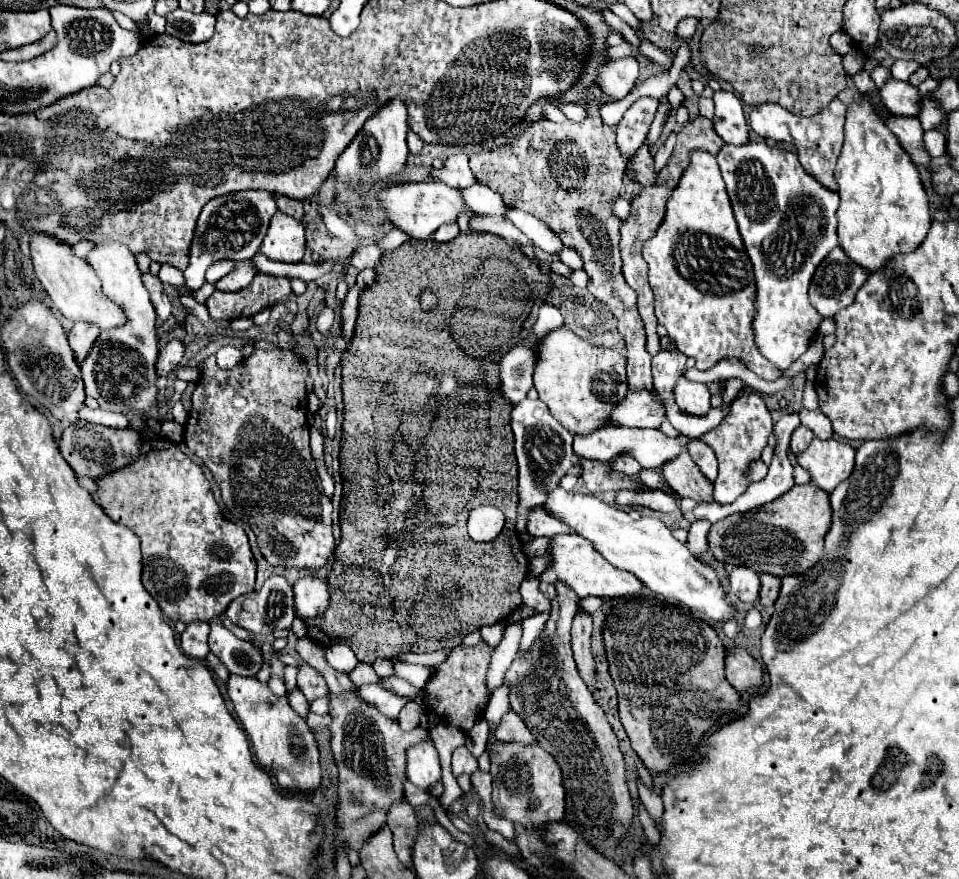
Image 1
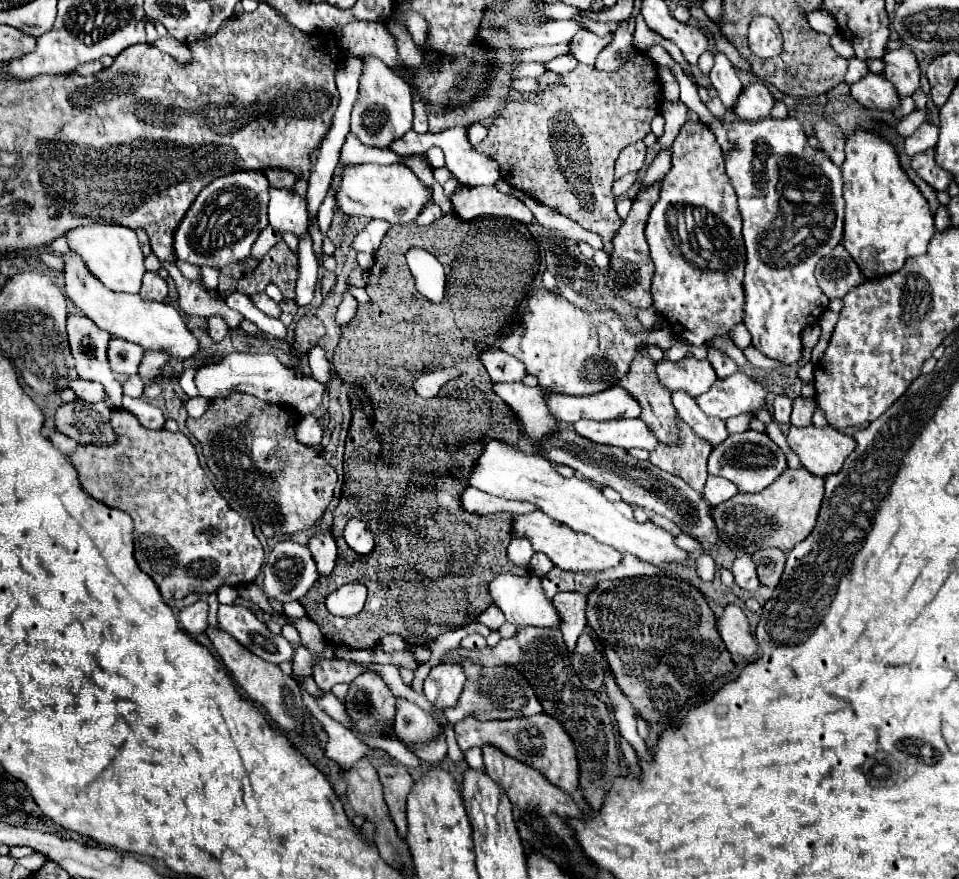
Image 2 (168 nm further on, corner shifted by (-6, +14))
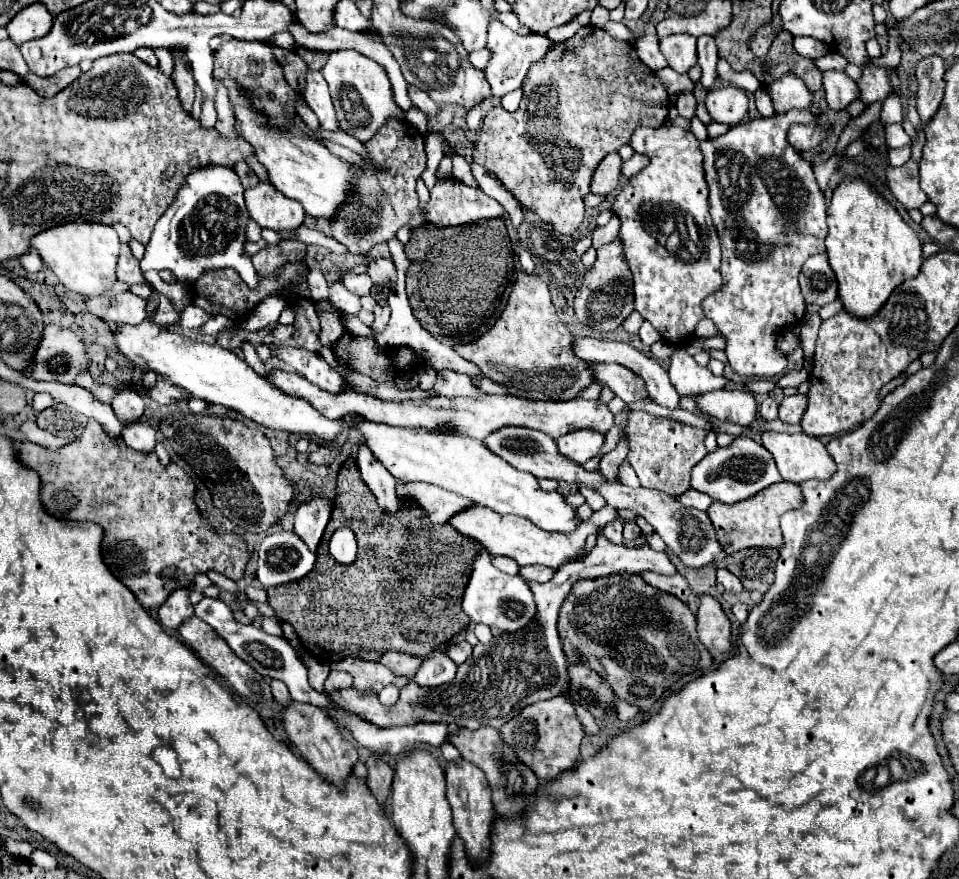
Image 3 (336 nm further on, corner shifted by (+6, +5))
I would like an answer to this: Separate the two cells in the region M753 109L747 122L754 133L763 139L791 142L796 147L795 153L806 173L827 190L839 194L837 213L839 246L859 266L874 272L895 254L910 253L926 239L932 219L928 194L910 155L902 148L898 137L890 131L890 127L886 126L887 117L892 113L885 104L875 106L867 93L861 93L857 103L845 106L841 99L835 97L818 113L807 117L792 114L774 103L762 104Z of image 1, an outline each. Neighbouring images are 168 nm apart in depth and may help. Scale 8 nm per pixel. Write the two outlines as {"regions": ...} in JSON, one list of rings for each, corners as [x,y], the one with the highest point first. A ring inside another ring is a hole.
{"regions":[[[[861,93],[857,103],[847,106],[843,126],[844,141],[834,172],[835,182],[839,188],[839,246],[846,251],[850,259],[869,272],[884,266],[884,263],[895,254],[916,250],[926,239],[932,219],[928,194],[920,180],[920,172],[910,155],[902,148],[898,137],[890,131],[889,126],[886,126],[887,117],[890,115],[891,110],[885,104],[875,106],[867,93]]],[[[833,98],[818,113],[807,117],[792,114],[792,112],[774,103],[762,104],[762,106],[753,107],[753,109],[747,122],[754,133],[759,134],[763,139],[770,138],[776,142],[791,142],[796,147],[795,153],[806,173],[814,177],[827,190],[838,193],[839,188],[835,182],[834,172],[837,158],[839,158],[843,146],[843,126],[847,110],[847,106],[841,99]]]]}

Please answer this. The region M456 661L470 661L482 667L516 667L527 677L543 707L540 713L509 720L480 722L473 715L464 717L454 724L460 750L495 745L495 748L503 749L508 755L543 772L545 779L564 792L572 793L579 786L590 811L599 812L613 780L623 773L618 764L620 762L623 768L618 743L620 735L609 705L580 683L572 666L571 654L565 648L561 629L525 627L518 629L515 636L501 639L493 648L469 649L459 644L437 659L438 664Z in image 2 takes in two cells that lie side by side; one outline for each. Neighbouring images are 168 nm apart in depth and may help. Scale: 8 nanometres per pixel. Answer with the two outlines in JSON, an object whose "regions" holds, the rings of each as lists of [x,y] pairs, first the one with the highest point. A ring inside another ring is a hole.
{"regions":[[[[525,627],[518,629],[515,636],[501,639],[493,648],[486,646],[481,649],[469,649],[459,644],[437,659],[438,664],[456,661],[470,661],[482,667],[511,665],[527,677],[544,713],[562,723],[562,727],[572,737],[580,767],[579,788],[590,811],[599,812],[613,780],[623,773],[618,764],[620,762],[623,768],[618,743],[620,735],[613,715],[610,714],[609,705],[601,702],[597,694],[588,691],[588,688],[580,683],[572,666],[571,654],[565,648],[561,629]]],[[[544,711],[532,716],[488,722],[480,722],[475,716],[468,715],[454,724],[454,734],[461,751],[492,744],[495,748],[503,749],[508,755],[520,759],[524,764],[543,772],[545,779],[564,792],[572,793],[579,786],[580,767],[574,741],[562,727],[562,723]]]]}

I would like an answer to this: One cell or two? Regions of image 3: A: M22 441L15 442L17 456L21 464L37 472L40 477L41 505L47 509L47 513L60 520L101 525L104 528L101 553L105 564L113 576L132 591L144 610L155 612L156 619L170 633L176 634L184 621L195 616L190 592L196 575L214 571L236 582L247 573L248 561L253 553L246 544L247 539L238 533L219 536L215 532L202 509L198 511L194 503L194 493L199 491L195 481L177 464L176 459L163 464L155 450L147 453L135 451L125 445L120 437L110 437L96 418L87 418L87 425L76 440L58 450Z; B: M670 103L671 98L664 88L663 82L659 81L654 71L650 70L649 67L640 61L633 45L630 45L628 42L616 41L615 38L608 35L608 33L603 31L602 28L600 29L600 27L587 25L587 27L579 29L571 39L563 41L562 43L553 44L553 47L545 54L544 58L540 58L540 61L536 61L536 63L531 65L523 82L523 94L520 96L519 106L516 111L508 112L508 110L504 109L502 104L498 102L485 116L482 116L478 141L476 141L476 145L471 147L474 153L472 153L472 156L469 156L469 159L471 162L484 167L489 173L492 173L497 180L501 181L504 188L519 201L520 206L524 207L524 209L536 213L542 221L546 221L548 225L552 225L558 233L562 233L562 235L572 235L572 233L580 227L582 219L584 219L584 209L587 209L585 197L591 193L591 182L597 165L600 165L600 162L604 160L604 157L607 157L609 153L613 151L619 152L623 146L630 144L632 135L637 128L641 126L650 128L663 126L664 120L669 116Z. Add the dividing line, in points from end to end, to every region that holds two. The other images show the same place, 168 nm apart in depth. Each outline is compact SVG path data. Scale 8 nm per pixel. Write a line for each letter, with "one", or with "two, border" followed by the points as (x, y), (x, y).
A: two, border (191, 589), (189, 587), (176, 588), (154, 611)
B: one

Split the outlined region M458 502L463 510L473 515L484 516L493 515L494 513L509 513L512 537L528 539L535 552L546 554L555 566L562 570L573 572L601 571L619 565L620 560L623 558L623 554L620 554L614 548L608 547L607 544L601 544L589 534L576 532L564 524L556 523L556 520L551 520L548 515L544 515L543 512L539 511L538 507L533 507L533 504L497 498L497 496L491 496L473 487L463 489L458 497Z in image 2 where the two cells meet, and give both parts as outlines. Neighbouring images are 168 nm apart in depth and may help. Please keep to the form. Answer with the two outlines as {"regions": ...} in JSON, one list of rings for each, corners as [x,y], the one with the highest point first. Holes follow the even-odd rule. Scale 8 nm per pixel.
{"regions":[[[[466,487],[458,497],[460,507],[473,515],[493,515],[494,513],[525,514],[539,511],[533,504],[518,500],[505,500],[491,496],[473,487]]],[[[541,511],[511,515],[510,531],[513,538],[528,539],[535,552],[546,554],[562,570],[601,571],[619,565],[623,558],[623,554],[614,548],[601,544],[589,534],[576,532],[564,524],[556,523],[556,520],[551,520]]]]}

